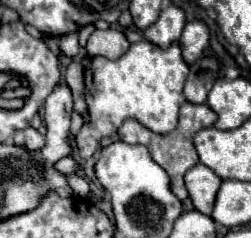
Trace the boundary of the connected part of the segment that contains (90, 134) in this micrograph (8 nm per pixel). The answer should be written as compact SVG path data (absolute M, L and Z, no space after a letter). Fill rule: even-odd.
M142 38L140 42L130 44L130 50L118 60L108 60L104 56L92 58L84 68L84 96L90 112L90 124L84 124L76 136L80 156L90 158L96 152L98 142L114 134L126 118L136 118L158 134L172 132L178 124L178 108L184 102L182 88L188 72L190 68L182 58L178 42L172 42L168 48L160 48Z

